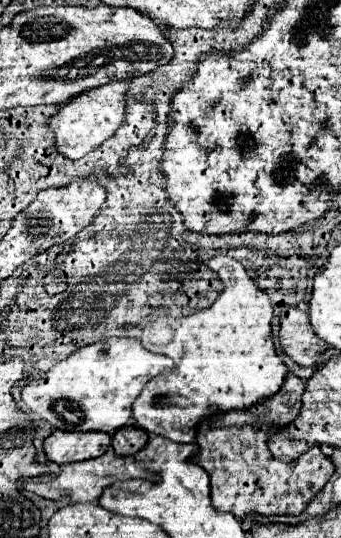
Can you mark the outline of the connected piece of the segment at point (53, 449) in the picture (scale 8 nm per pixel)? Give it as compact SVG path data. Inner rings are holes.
M55 430L45 438L45 454L55 464L69 464L91 460L101 454L111 444L111 436L105 432L61 432Z

